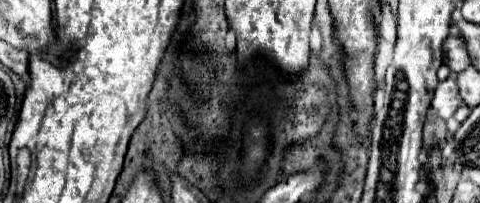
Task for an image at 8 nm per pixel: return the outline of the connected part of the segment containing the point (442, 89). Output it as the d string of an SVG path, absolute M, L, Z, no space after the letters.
M449 77L441 81L435 89L435 97L431 101L431 107L439 113L441 119L449 119L455 115L455 111L463 105L463 99L459 97L455 77Z

